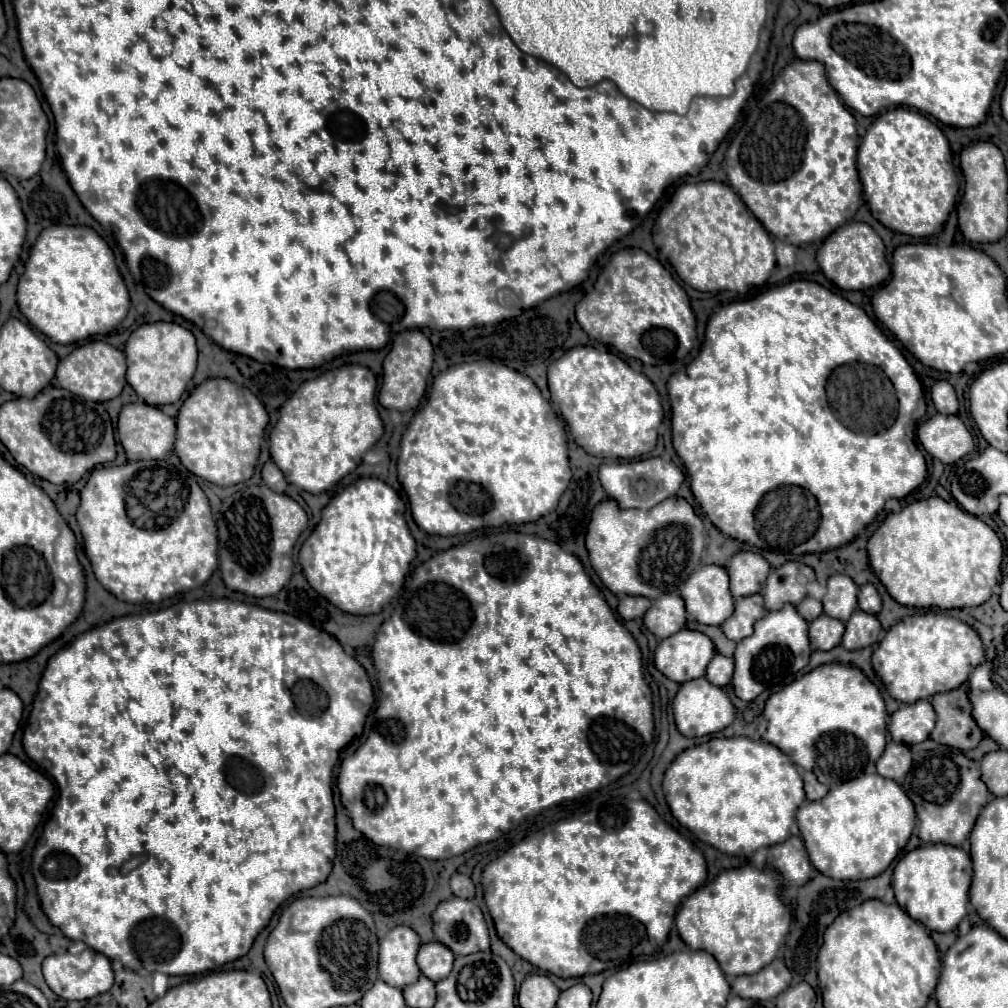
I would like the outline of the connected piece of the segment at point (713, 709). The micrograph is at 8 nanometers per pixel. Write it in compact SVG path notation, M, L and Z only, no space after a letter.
M699 677L681 685L673 701L673 715L675 715L677 729L685 737L703 737L731 725L735 719L735 707L721 687L715 687L705 677Z

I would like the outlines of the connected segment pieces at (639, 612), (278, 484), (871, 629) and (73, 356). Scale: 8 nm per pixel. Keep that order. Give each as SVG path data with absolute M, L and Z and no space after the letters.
M623 595L619 599L619 607L617 607L617 613L623 617L623 619L637 619L637 617L643 617L647 607L651 605L651 601L647 597L635 597L635 595Z
M267 461L263 465L263 481L273 489L273 491L279 491L279 493L285 493L285 487L289 485L283 477L283 473L279 471L279 467L275 467L273 461Z
M857 609L851 619L845 623L845 635L841 645L849 651L855 649L863 649L869 645L877 645L879 643L879 635L881 635L881 623L877 619L877 615L865 613L861 609Z
M89 341L59 361L57 381L59 381L59 387L63 387L83 399L103 403L103 401L115 399L123 391L123 387L127 383L125 371L127 371L127 363L125 363L125 355L121 349L117 349L105 341Z

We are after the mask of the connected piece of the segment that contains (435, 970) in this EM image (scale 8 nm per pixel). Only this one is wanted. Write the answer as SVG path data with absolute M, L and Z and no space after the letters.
M431 941L421 945L417 953L417 965L425 977L429 977L431 981L441 981L451 973L453 953L443 943Z

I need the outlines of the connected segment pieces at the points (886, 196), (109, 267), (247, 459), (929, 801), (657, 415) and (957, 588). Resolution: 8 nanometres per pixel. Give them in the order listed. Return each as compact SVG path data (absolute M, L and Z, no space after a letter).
M895 107L878 115L869 127L867 135L861 139L857 153L857 171L861 177L864 200L869 203L871 215L891 231L905 233L911 237L938 234L956 207L959 179L953 171L953 154L949 142L945 139L941 127L919 111Z
M53 225L41 231L31 249L29 261L25 263L25 273L17 285L17 303L33 327L45 333L51 341L69 345L85 341L93 335L111 333L129 311L129 291L115 265L111 247L99 237L97 231L83 225Z
M207 379L179 409L175 453L191 473L217 485L235 485L253 475L268 423L263 403L247 387L231 379Z
M913 749L913 767L905 777L905 793L913 801L915 811L917 811L917 835L923 843L951 843L955 847L961 847L961 843L969 837L969 831L981 811L981 807L989 801L989 789L981 781L981 769L977 761L967 759L963 753L951 751L951 749L933 749L933 751L923 751L923 749Z
M573 347L547 369L551 403L559 407L575 443L587 453L605 459L635 459L655 449L663 407L655 385L639 371L633 371L619 355L597 351L595 347Z
M937 495L913 501L899 513L891 513L869 539L867 551L871 567L889 595L909 607L979 607L989 601L1003 561L1003 545L997 533L979 517L963 511L957 503L949 503Z

